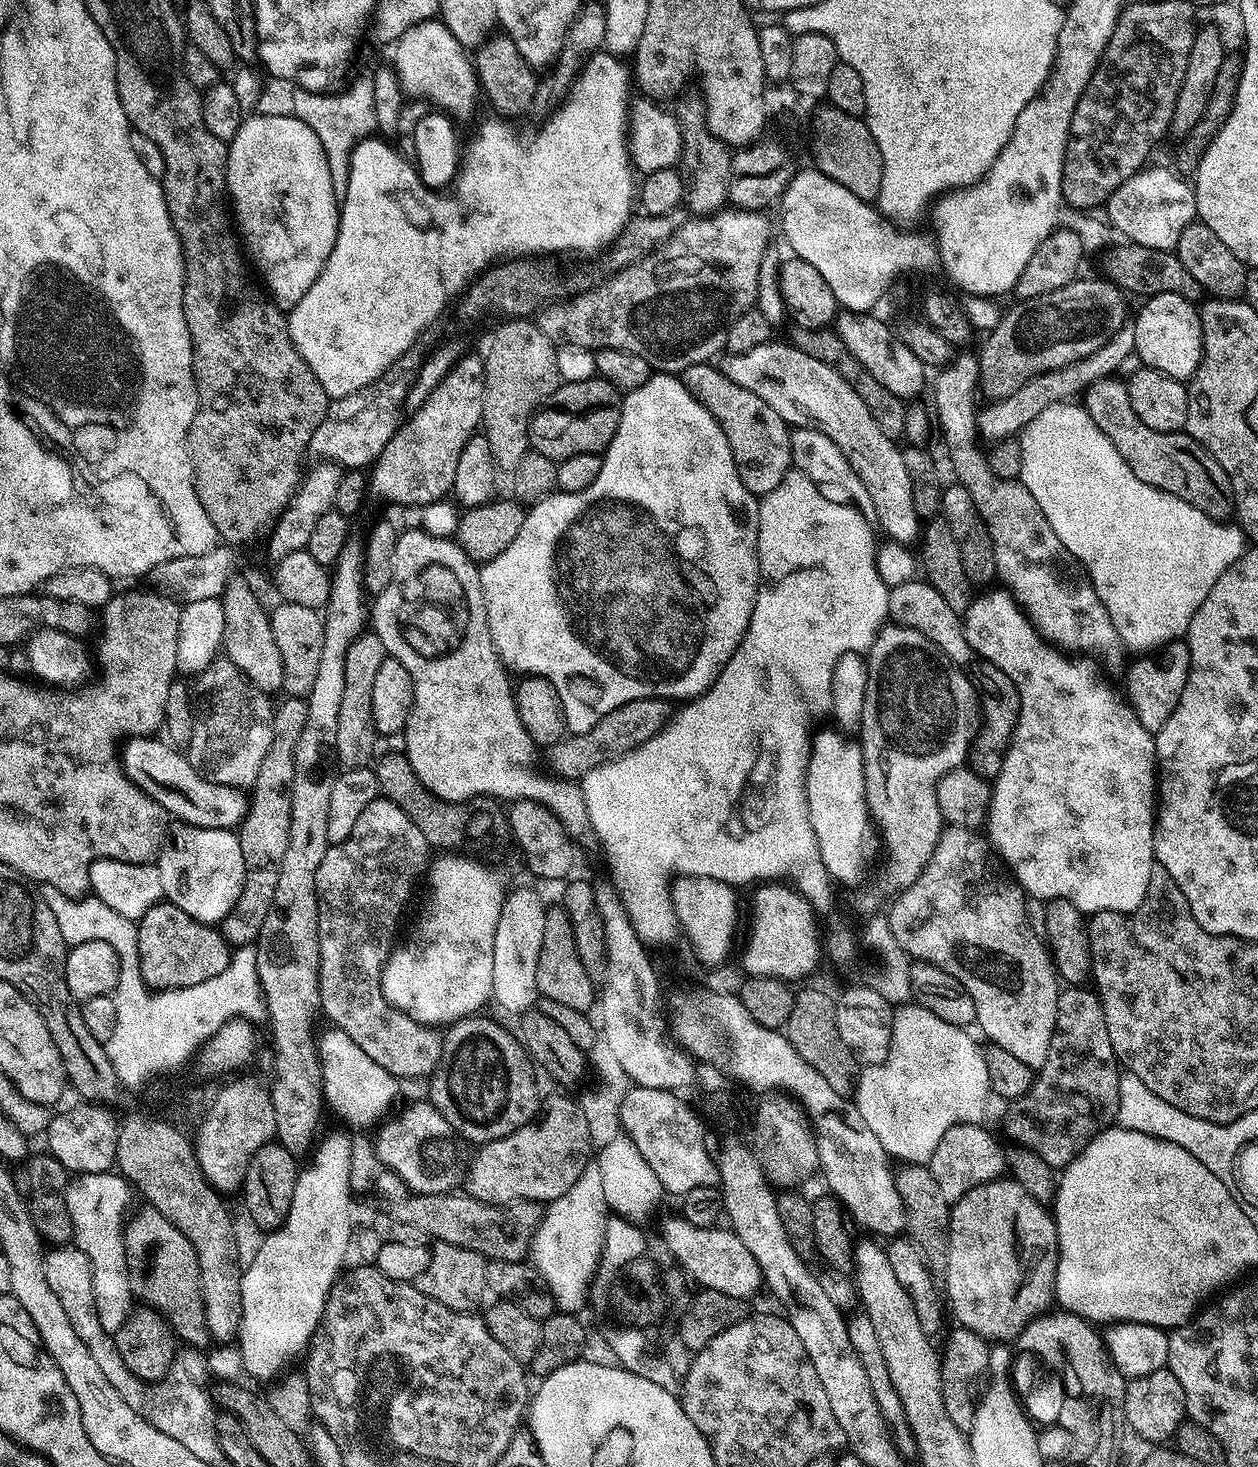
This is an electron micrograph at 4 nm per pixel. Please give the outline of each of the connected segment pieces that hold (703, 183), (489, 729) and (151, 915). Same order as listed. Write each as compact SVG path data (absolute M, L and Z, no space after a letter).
M703 119L680 120L682 144L678 171L684 187L683 207L689 208L693 217L714 216L725 207L728 199L728 182L730 180L730 166L732 165L733 149L721 142L708 129Z
M404 530L397 538L392 570L389 585L375 593L370 628L382 638L389 657L410 670L414 704L402 733L402 751L414 774L422 786L450 802L471 802L477 796L494 796L504 802L533 799L537 795L536 776L527 760L536 748L518 718L513 681L508 681L509 673L492 641L476 561L456 545L455 539Z
M167 902L156 904L137 923L136 929L138 930L138 956L144 985L156 992L174 992L177 988L198 986L222 974L222 970L226 970L230 959L230 953L228 953L230 945L224 939L223 931L217 930L211 924L203 924L190 918L190 914L186 914L186 910L178 906Z

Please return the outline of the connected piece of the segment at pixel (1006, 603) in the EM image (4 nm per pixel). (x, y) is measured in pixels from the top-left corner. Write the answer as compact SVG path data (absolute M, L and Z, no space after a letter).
M1007 590L988 592L985 596L977 595L963 613L962 623L966 640L970 642L973 653L979 659L989 660L1002 674L1006 674L1014 682L1020 699L1020 713L1016 719L1016 729L1012 731L1008 748L1004 751L1004 761L1000 773L991 781L992 796L988 802L988 818L986 836L991 847L998 853L1001 861L1010 869L1014 879L1029 897L1037 896L1040 902L1049 900L1069 900L1085 914L1114 910L1115 912L1133 912L1142 906L1146 898L1146 890L1150 886L1150 870L1154 863L1152 847L1154 846L1154 809L1158 804L1158 765L1156 763L1156 742L1153 733L1138 722L1131 704L1123 695L1120 696L1112 688L1107 688L1096 677L1096 672L1088 664L1079 664L1079 659L1063 654L1049 646L1047 641L1036 633L1036 628L1028 621L1016 600Z

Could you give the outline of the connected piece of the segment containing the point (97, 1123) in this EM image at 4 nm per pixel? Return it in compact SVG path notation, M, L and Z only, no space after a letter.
M80 1102L77 1108L69 1112L57 1111L52 1117L46 1133L47 1151L69 1173L98 1174L109 1171L116 1163L118 1120L112 1117L110 1109L102 1105L100 1102Z

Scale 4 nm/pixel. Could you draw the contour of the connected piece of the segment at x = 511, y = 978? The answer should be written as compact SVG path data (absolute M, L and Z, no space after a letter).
M516 888L507 893L494 934L494 982L492 1000L508 1012L523 1014L535 1005L538 954L542 950L542 930L546 930L548 908L532 888Z

